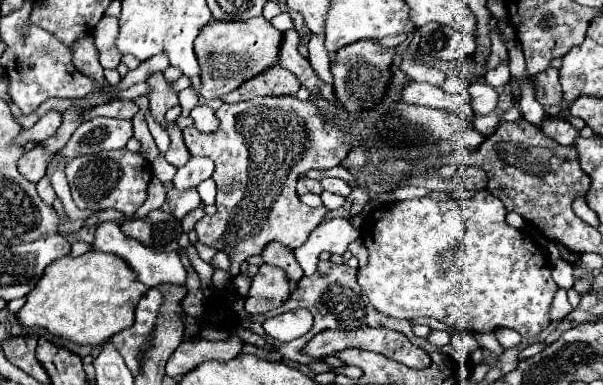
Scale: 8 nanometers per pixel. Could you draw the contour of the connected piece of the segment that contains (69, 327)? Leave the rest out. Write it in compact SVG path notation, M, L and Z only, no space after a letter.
M89 251L81 257L67 255L45 269L39 285L27 295L27 303L17 317L29 329L43 327L75 343L101 345L133 325L135 307L147 291L149 289L135 279L131 267L111 253Z

